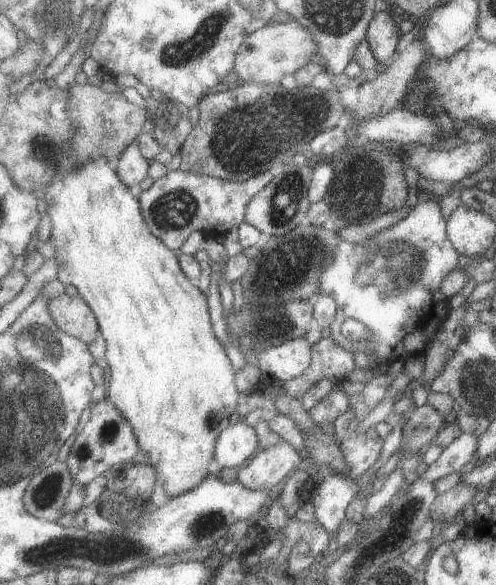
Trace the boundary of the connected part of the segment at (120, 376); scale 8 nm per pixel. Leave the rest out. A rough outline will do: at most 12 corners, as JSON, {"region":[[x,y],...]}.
{"region":[[107,158],[55,174],[57,280],[171,500],[241,392],[207,296]]}

